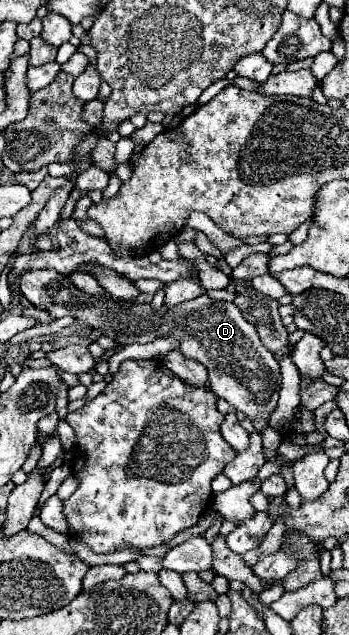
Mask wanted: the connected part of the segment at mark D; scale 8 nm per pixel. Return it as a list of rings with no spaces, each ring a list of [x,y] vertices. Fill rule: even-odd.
[[[55,269],[23,271],[19,277],[19,289],[35,307],[45,309],[49,315],[71,315],[75,319],[81,319],[85,325],[101,329],[103,335],[121,345],[149,343],[161,335],[173,335],[181,341],[179,349],[185,357],[191,357],[207,367],[209,389],[217,397],[229,401],[249,419],[269,419],[277,407],[281,391],[279,363],[273,353],[263,347],[253,325],[247,323],[241,317],[241,311],[229,301],[213,301],[207,295],[201,295],[175,307],[163,305],[159,311],[151,313],[149,303],[115,301],[109,295],[87,295]]]

